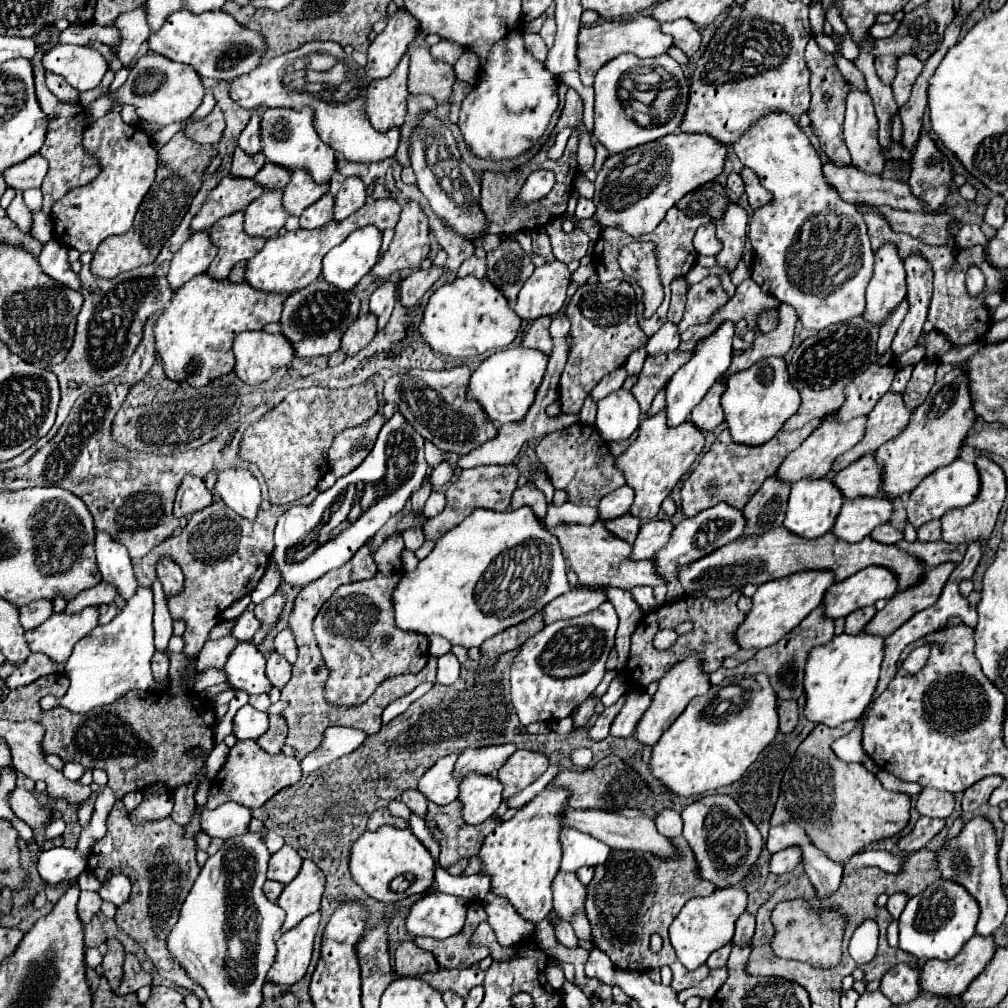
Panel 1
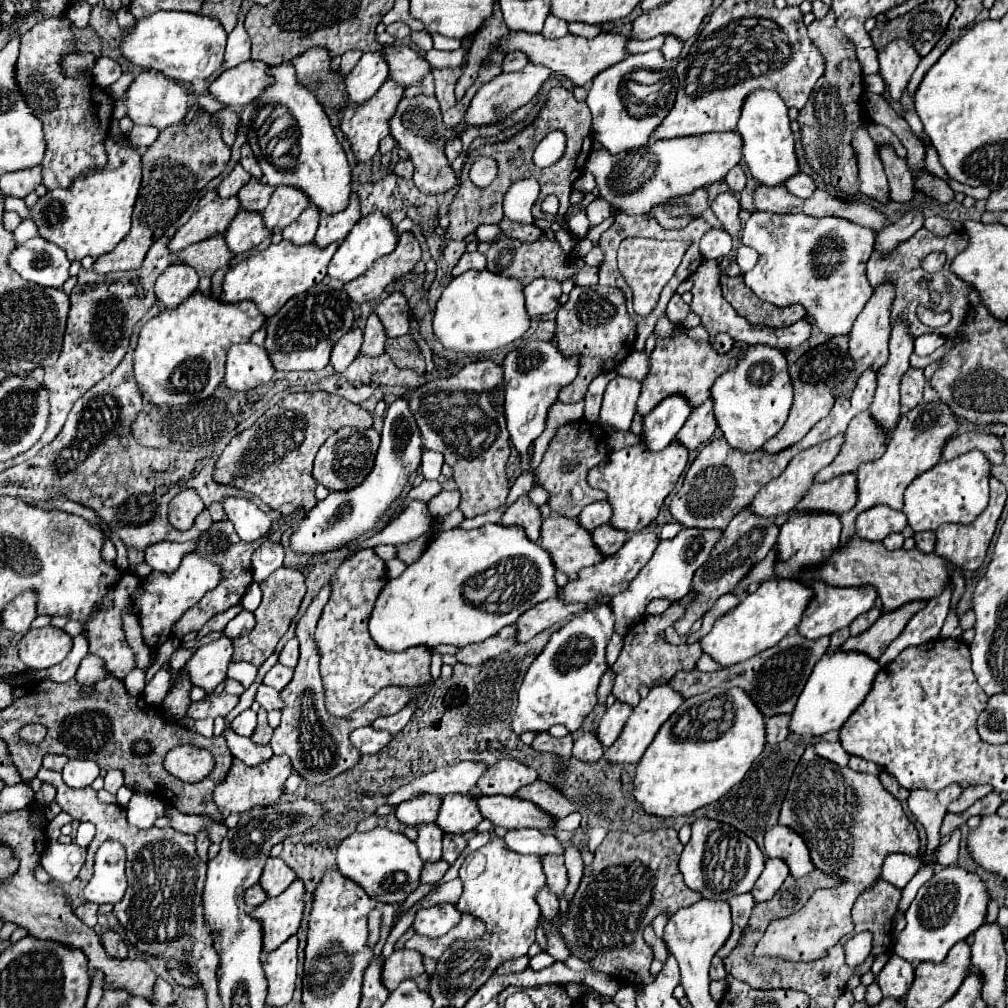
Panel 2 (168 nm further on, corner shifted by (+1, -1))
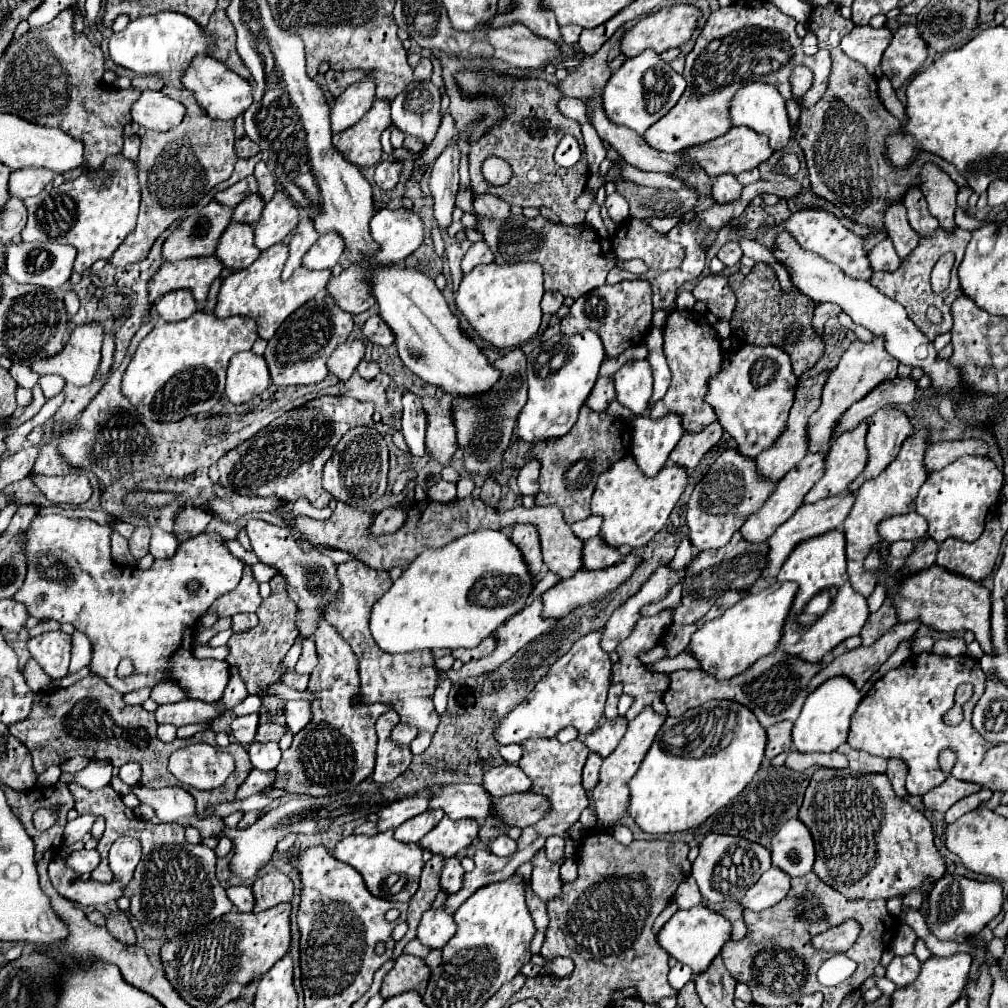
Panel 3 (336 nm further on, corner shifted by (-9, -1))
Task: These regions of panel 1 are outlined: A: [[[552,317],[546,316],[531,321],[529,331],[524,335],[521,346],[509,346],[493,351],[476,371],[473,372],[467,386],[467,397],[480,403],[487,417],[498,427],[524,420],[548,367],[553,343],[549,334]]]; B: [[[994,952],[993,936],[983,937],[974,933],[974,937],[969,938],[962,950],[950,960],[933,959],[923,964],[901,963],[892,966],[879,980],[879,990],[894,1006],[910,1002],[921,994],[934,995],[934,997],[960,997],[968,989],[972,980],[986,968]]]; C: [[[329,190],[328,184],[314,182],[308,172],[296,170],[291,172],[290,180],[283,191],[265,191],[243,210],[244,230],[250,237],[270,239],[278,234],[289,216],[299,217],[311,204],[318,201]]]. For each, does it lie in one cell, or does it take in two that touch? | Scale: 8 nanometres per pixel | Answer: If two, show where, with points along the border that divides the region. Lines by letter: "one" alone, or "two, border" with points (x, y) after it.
A: two, border (521, 345), (539, 349), (548, 355)
B: two, border (920, 964), (918, 987), (922, 993)
C: two, border (282, 191), (281, 205), (289, 215)

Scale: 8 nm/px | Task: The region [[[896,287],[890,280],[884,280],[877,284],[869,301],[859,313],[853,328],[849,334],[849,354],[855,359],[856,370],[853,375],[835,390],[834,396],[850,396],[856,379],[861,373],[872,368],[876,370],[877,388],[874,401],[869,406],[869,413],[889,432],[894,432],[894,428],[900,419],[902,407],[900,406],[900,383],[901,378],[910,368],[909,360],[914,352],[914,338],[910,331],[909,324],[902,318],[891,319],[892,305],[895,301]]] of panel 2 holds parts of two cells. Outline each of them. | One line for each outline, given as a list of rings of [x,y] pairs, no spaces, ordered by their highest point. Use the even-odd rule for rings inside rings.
[[[884,280],[881,284],[877,284],[877,288],[874,288],[873,293],[869,301],[867,301],[865,307],[859,313],[855,322],[853,322],[853,328],[849,334],[849,354],[855,359],[856,370],[853,375],[845,381],[835,390],[834,396],[850,396],[850,393],[854,387],[856,379],[860,377],[861,373],[872,368],[878,370],[884,365],[888,359],[888,342],[890,339],[890,333],[892,331],[891,311],[892,305],[895,301],[896,287],[890,280]]]
[[[897,318],[892,322],[892,331],[888,342],[888,359],[880,369],[876,370],[877,388],[874,401],[868,409],[877,423],[889,432],[894,432],[894,428],[902,413],[902,407],[900,406],[900,383],[901,378],[910,368],[909,357],[911,357],[913,352],[914,338],[909,324],[902,318]]]

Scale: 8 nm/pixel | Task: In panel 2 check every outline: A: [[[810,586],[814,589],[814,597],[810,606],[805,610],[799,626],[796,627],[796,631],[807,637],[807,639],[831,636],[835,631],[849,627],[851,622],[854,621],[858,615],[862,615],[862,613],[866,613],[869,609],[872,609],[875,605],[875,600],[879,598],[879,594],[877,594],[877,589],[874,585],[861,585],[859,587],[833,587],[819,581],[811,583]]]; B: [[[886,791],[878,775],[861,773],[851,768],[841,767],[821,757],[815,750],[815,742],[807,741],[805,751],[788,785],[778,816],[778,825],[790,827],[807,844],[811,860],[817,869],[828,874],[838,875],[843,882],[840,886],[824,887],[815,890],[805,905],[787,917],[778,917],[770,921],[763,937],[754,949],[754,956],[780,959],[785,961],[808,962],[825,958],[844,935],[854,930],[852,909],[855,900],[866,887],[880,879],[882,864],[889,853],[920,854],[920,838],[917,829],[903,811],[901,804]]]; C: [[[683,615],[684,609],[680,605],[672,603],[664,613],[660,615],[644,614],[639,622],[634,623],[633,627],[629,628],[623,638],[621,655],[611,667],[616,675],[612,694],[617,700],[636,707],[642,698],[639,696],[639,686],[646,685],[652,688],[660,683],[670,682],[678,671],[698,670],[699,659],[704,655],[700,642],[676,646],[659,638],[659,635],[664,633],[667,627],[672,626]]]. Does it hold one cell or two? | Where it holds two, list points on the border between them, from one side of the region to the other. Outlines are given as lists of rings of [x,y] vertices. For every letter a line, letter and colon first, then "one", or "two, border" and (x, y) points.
A: one
B: one
C: one

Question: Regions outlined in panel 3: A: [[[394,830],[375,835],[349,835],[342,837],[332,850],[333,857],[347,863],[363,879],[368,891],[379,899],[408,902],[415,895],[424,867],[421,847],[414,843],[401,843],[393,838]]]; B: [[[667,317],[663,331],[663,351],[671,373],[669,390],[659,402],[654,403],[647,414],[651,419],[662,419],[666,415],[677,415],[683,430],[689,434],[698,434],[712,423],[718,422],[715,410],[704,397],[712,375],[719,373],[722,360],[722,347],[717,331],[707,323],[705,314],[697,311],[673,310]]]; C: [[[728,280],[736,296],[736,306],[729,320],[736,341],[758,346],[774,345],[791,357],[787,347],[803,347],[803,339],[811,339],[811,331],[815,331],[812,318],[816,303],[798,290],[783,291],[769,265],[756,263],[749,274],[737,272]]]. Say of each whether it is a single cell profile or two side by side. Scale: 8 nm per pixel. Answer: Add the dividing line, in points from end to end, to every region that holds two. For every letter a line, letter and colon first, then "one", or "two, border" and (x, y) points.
A: one
B: one
C: one

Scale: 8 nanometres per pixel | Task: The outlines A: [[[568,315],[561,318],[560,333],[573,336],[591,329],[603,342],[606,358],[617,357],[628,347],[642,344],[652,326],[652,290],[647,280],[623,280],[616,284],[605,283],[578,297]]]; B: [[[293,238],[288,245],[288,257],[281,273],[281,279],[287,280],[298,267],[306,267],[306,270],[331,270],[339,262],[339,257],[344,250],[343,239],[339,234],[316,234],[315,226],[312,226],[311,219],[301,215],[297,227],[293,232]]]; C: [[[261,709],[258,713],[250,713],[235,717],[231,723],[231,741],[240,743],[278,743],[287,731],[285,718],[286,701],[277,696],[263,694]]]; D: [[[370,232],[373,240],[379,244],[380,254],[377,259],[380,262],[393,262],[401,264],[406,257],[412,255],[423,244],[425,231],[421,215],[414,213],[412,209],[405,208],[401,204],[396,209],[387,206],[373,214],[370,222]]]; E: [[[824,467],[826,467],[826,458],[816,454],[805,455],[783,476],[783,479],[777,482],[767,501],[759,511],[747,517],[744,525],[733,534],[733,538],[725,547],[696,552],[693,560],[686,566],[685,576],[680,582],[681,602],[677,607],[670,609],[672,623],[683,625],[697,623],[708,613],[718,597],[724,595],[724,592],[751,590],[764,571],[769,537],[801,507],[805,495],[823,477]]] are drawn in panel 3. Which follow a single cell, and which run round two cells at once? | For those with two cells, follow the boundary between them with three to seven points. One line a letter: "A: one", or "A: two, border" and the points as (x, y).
A: one
B: two, border (319, 235), (301, 256), (301, 265)
C: two, border (258, 713), (257, 727), (254, 741)
D: one
E: two, border (739, 530), (741, 536), (749, 542), (766, 542)

